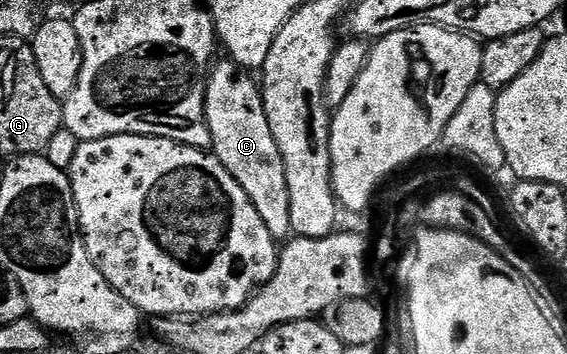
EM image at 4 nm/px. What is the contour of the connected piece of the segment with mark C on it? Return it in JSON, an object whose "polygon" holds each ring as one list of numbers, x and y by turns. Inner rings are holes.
{"polygon":[[218,60,214,64,205,92,205,118,213,140,211,149,223,163,223,167,231,171,239,187,247,191,251,203,259,211,259,217,263,219,263,223,267,223,267,231,271,231,274,241,281,243,293,233,291,195,287,189,283,155,279,151,275,135,271,135,271,123,267,123,261,87,254,74,239,71,232,60,224,60]]}

